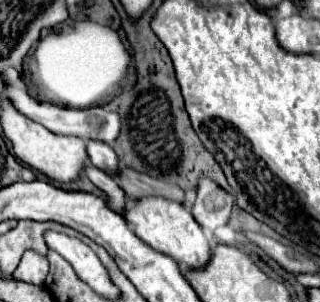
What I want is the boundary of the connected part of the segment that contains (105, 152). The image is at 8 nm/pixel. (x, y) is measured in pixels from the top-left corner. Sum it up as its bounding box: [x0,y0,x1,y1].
[86,139,120,175]

